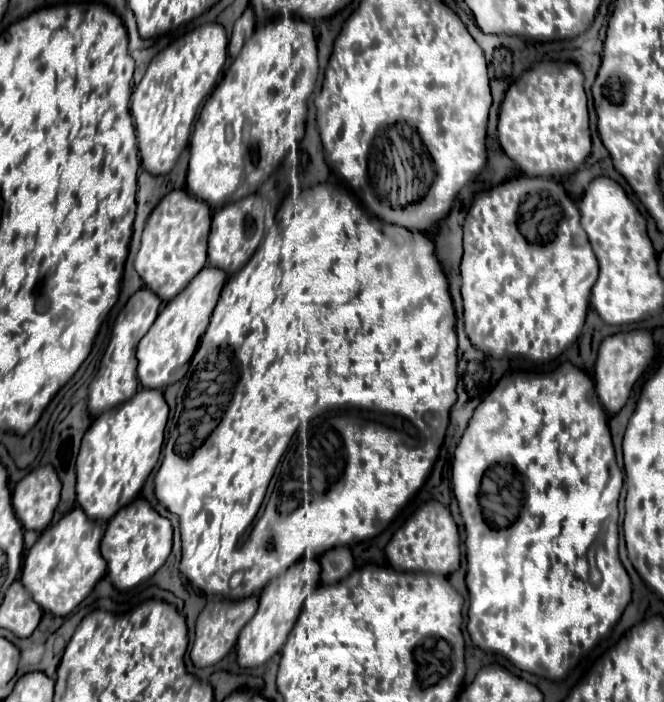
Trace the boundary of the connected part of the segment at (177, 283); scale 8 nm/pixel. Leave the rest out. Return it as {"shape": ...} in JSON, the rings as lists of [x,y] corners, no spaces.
{"shape":[[[186,189],[170,191],[146,221],[142,245],[136,255],[134,267],[164,303],[172,301],[206,265],[206,239],[210,231],[210,207],[192,197]]]}

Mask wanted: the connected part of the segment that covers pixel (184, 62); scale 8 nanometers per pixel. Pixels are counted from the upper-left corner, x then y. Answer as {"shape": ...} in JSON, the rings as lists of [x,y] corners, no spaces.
{"shape":[[[206,23],[198,29],[194,29],[192,33],[186,33],[184,37],[180,37],[178,41],[168,45],[164,51],[160,51],[148,65],[146,75],[140,81],[140,85],[134,87],[132,99],[130,99],[130,113],[132,113],[134,125],[136,125],[142,167],[150,175],[168,175],[174,169],[174,165],[178,163],[182,151],[190,143],[192,125],[194,125],[194,119],[196,119],[200,107],[204,105],[206,97],[212,93],[212,89],[220,81],[220,75],[222,75],[222,69],[226,63],[226,55],[228,55],[226,29],[220,23]]]}

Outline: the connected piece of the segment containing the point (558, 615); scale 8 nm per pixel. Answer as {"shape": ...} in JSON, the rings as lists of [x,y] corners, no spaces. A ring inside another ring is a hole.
{"shape":[[[572,363],[560,365],[552,373],[542,375],[506,375],[498,381],[496,389],[478,405],[474,411],[474,417],[470,419],[462,439],[458,441],[454,463],[452,463],[452,485],[454,485],[454,497],[458,501],[464,525],[466,525],[466,559],[468,559],[468,575],[466,585],[470,593],[470,611],[468,611],[468,633],[476,647],[480,647],[486,653],[502,655],[506,657],[514,667],[524,669],[532,675],[560,681],[568,677],[568,671],[572,669],[572,653],[582,651],[582,647],[594,647],[604,637],[612,633],[616,623],[622,617],[622,611],[630,603],[630,577],[626,569],[620,563],[618,557],[618,501],[622,493],[624,473],[616,463],[612,437],[608,429],[608,415],[604,407],[600,405],[594,381],[574,367]],[[596,569],[598,581],[592,581],[590,571]]]}

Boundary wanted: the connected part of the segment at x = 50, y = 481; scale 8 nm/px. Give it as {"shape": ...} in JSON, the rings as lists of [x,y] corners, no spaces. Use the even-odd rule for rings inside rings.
{"shape":[[[52,465],[34,469],[14,489],[12,503],[24,529],[44,531],[60,501],[60,479]]]}

